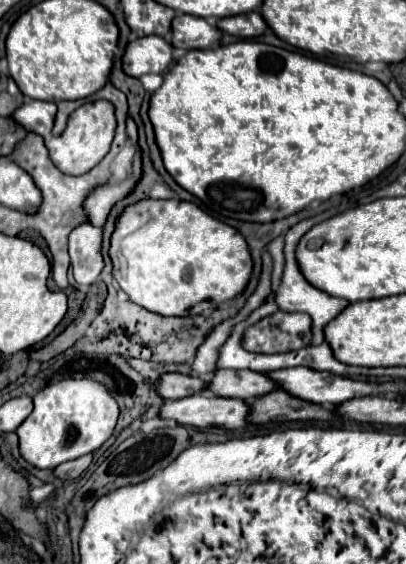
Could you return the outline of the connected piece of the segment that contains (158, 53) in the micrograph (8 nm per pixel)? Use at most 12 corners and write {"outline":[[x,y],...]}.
{"outline":[[160,36],[126,46],[128,76],[160,74],[172,62],[172,46]]}

